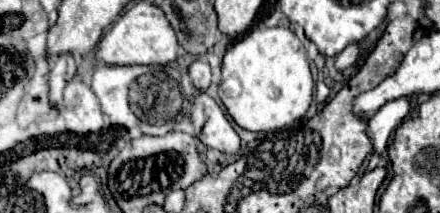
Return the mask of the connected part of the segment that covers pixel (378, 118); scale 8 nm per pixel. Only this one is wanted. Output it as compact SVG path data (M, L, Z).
M401 96L399 100L389 100L369 122L369 138L373 142L373 152L368 163L368 170L378 167L381 153L387 149L391 132L401 124L401 120L411 110L411 98Z

